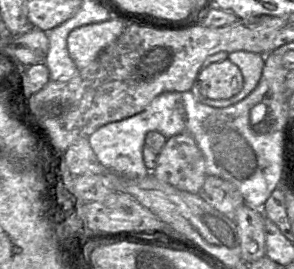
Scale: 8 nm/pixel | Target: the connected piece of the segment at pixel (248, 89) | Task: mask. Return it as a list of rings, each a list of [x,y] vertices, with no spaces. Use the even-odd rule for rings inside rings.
[[[235,51],[229,53],[228,58],[241,71],[243,76],[243,88],[234,97],[226,100],[211,100],[203,96],[199,90],[199,82],[196,79],[190,92],[196,101],[214,108],[225,108],[234,105],[247,97],[257,86],[264,67],[265,55],[247,52]]]

